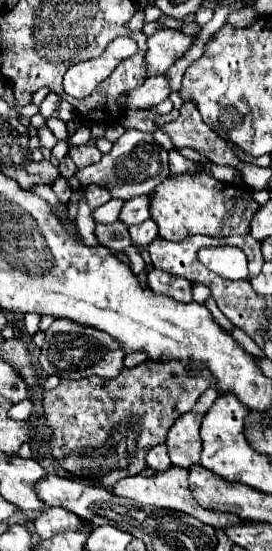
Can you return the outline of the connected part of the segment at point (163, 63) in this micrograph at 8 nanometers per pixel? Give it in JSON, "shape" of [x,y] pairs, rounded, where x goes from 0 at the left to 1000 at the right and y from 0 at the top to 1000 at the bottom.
{"shape":[[[599,51],[577,54],[563,65],[548,65],[540,73],[540,134],[570,138],[570,134],[599,134],[607,127],[621,127],[710,80],[717,65],[695,65],[665,54],[629,54],[629,51]]]}

